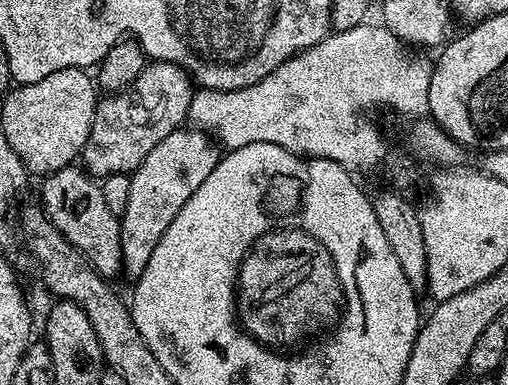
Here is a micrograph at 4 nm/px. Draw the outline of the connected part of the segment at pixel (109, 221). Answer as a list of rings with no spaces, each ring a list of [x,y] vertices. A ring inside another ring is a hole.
[[[81,166],[60,168],[48,173],[41,184],[40,203],[49,220],[89,260],[91,267],[103,277],[121,276],[123,269],[123,246],[121,245],[121,222],[110,211],[103,198],[101,184]]]

